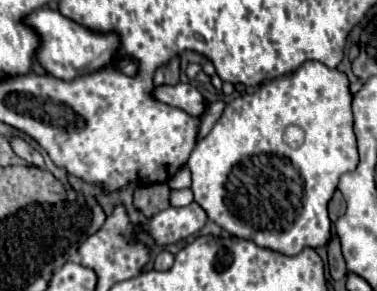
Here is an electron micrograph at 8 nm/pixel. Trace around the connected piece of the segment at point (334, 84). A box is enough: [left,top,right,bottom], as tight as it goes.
[186,61,358,255]

